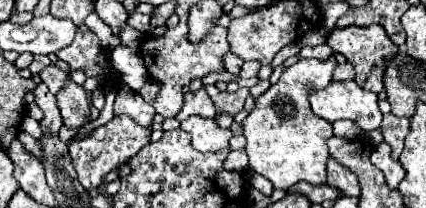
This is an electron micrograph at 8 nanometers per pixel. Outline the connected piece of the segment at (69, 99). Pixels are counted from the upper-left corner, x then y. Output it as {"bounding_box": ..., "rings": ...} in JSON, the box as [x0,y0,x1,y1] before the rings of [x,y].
{"bounding_box":[57,79,91,129],"rings":[[[71,79],[59,91],[57,105],[61,109],[63,125],[67,129],[81,129],[85,123],[89,123],[89,115],[91,115],[89,97],[87,97],[85,89],[81,85],[73,83]]]}

